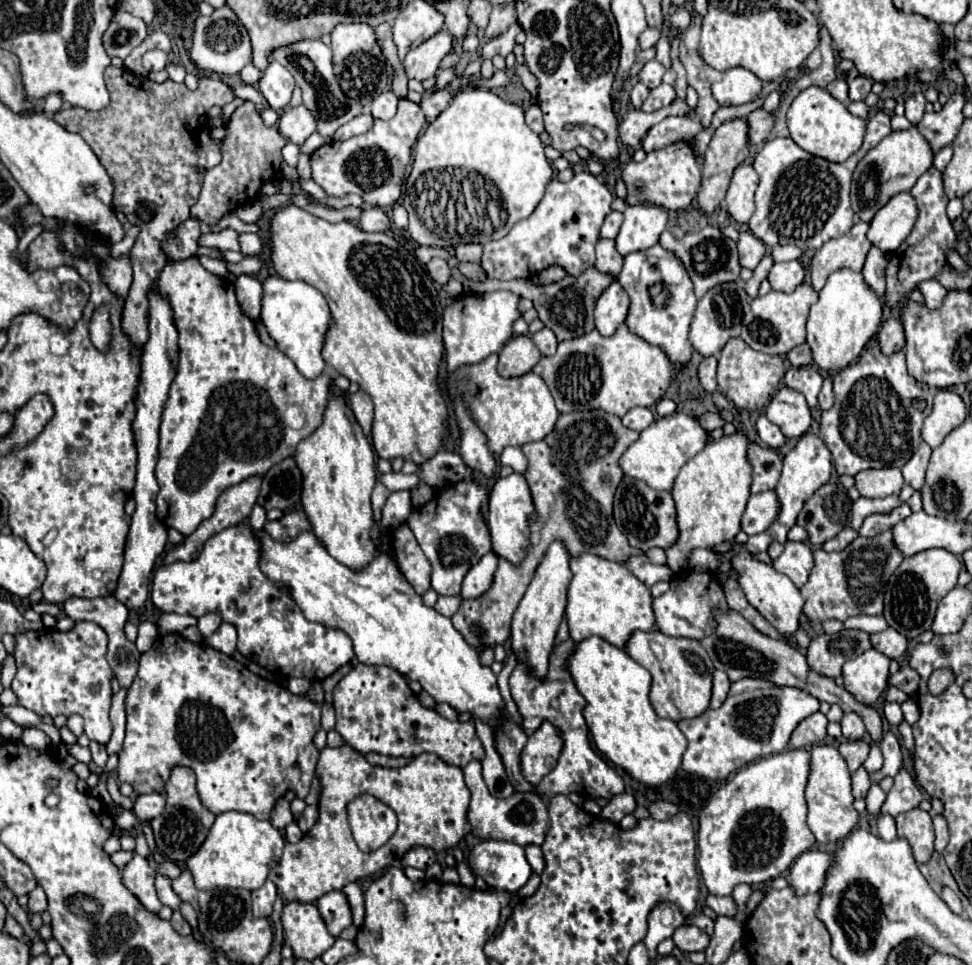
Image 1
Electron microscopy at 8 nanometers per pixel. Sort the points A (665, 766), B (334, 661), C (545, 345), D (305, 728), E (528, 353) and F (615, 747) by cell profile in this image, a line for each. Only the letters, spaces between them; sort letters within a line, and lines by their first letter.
A F
B
C
D
E

